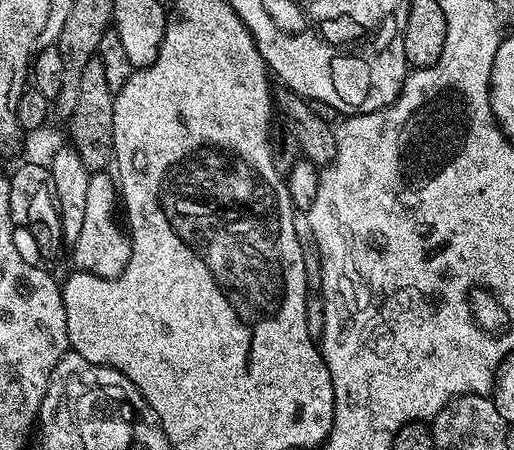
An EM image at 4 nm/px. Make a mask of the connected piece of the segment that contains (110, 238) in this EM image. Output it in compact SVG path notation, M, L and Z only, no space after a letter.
M94 171L87 186L87 215L83 218L79 238L71 242L71 248L74 262L83 271L90 272L90 277L99 280L115 280L119 274L123 274L131 258L133 246L130 237L123 228L121 233L121 228L117 225L117 208L119 209L118 181L108 171Z

